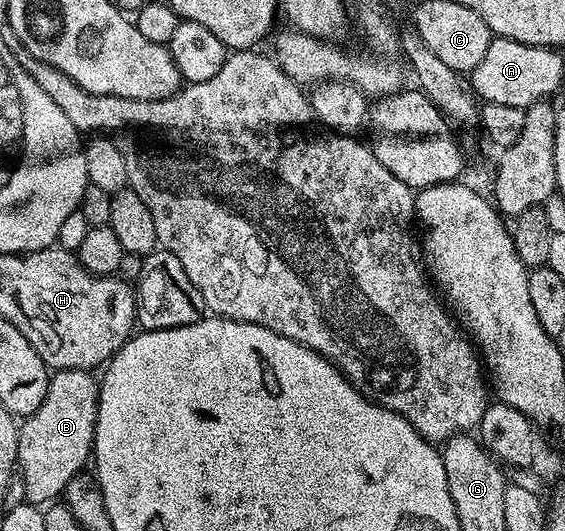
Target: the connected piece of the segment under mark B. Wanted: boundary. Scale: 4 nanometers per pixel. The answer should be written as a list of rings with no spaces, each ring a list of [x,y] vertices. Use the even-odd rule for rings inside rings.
[[[59,369],[50,376],[49,386],[47,387],[47,395],[45,401],[30,417],[24,418],[20,422],[17,430],[17,469],[23,477],[23,484],[26,488],[25,500],[28,504],[44,507],[50,503],[56,502],[62,496],[67,487],[67,483],[71,483],[71,479],[75,479],[77,474],[86,468],[85,464],[90,464],[91,454],[93,451],[93,436],[95,435],[95,427],[97,426],[97,390],[99,381],[96,376],[88,369]]]

